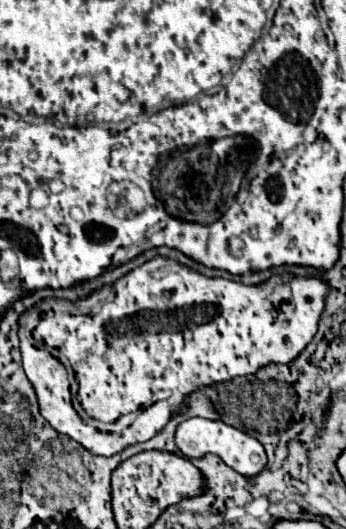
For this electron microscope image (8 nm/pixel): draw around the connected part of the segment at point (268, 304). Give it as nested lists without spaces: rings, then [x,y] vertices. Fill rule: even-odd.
[[[153,258],[149,262],[145,262],[143,266],[135,268],[133,272],[129,272],[127,276],[119,278],[115,284],[111,286],[103,286],[101,290],[93,292],[89,298],[81,300],[81,302],[75,302],[71,304],[69,310],[73,312],[57,312],[53,310],[53,306],[65,306],[67,302],[55,302],[53,300],[47,300],[47,302],[41,302],[39,306],[33,308],[33,312],[25,312],[23,316],[37,316],[39,312],[37,310],[45,310],[45,306],[49,308],[47,312],[41,314],[41,320],[37,324],[37,328],[31,332],[31,334],[25,334],[25,324],[21,324],[19,328],[19,338],[21,338],[21,354],[23,354],[23,368],[25,368],[25,374],[29,378],[29,382],[33,384],[35,388],[35,394],[37,394],[37,402],[39,402],[39,414],[61,434],[67,434],[69,438],[77,440],[81,446],[85,446],[89,452],[93,454],[99,454],[99,456],[113,456],[117,452],[121,452],[123,448],[131,446],[131,444],[137,444],[137,442],[143,442],[143,440],[149,440],[151,436],[155,436],[167,422],[173,414],[185,410],[185,404],[183,404],[183,398],[189,396],[193,390],[197,388],[203,388],[203,386],[209,386],[209,384],[215,384],[215,382],[225,382],[225,380],[231,380],[235,376],[247,376],[247,374],[255,374],[261,366],[269,364],[269,362],[275,362],[275,364],[289,364],[293,362],[301,350],[311,342],[311,338],[315,336],[317,332],[317,322],[319,322],[319,316],[323,312],[323,306],[325,306],[325,296],[327,296],[327,290],[329,286],[321,280],[321,278],[299,278],[299,276],[293,276],[293,274],[281,274],[281,276],[273,276],[269,282],[265,284],[259,284],[259,286],[245,286],[245,284],[239,284],[239,282],[233,282],[233,280],[225,280],[225,278],[207,278],[199,272],[193,272],[189,268],[185,268],[183,264],[177,264],[173,260],[167,260],[167,258]],[[111,342],[115,342],[121,352],[115,352],[111,348]],[[51,350],[59,350],[63,356],[67,356],[77,372],[77,380],[79,380],[79,402],[83,406],[83,410],[87,412],[87,416],[95,422],[85,422],[77,410],[73,408],[73,400],[71,400],[71,392],[69,392],[69,382],[67,382],[67,372],[65,372],[65,366],[57,360],[57,356],[51,354]]]

